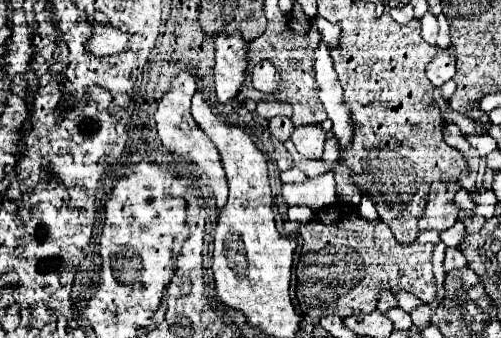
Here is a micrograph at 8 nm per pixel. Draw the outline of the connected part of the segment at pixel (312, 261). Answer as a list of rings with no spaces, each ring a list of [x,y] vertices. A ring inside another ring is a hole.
[[[336,203],[334,209],[316,213],[314,219],[300,227],[302,251],[296,263],[296,289],[300,309],[308,307],[330,307],[330,311],[304,311],[304,315],[320,317],[320,315],[356,315],[356,313],[372,313],[376,309],[378,291],[390,289],[396,293],[404,289],[416,295],[420,301],[430,303],[436,297],[434,273],[430,263],[432,243],[420,245],[400,245],[386,223],[370,225],[352,205]],[[306,281],[320,281],[324,289],[302,287]]]

